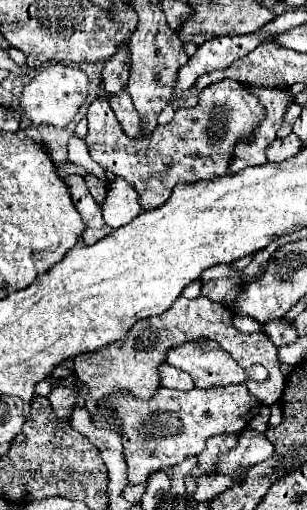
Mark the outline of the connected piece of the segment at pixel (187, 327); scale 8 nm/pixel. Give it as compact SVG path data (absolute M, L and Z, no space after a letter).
M179 295L173 307L169 307L169 311L157 317L137 321L129 329L129 335L121 339L121 343L109 343L109 347L103 347L101 351L77 355L73 359L73 372L89 387L89 395L87 395L89 413L95 413L95 405L105 395L113 395L115 391L131 391L135 397L149 399L153 391L157 391L157 385L159 385L157 367L165 361L167 349L181 345L189 339L197 339L197 337L207 337L207 339L217 341L225 351L231 353L231 357L243 369L249 369L255 363L261 363L263 367L267 367L269 377L263 383L247 381L245 385L257 399L261 399L265 405L271 405L273 401L281 397L283 383L285 383L279 371L279 363L277 363L277 347L269 341L269 337L263 331L243 335L231 325L231 319L233 319L233 313L225 305L215 303L209 297L199 295L197 299L185 299L183 295Z

